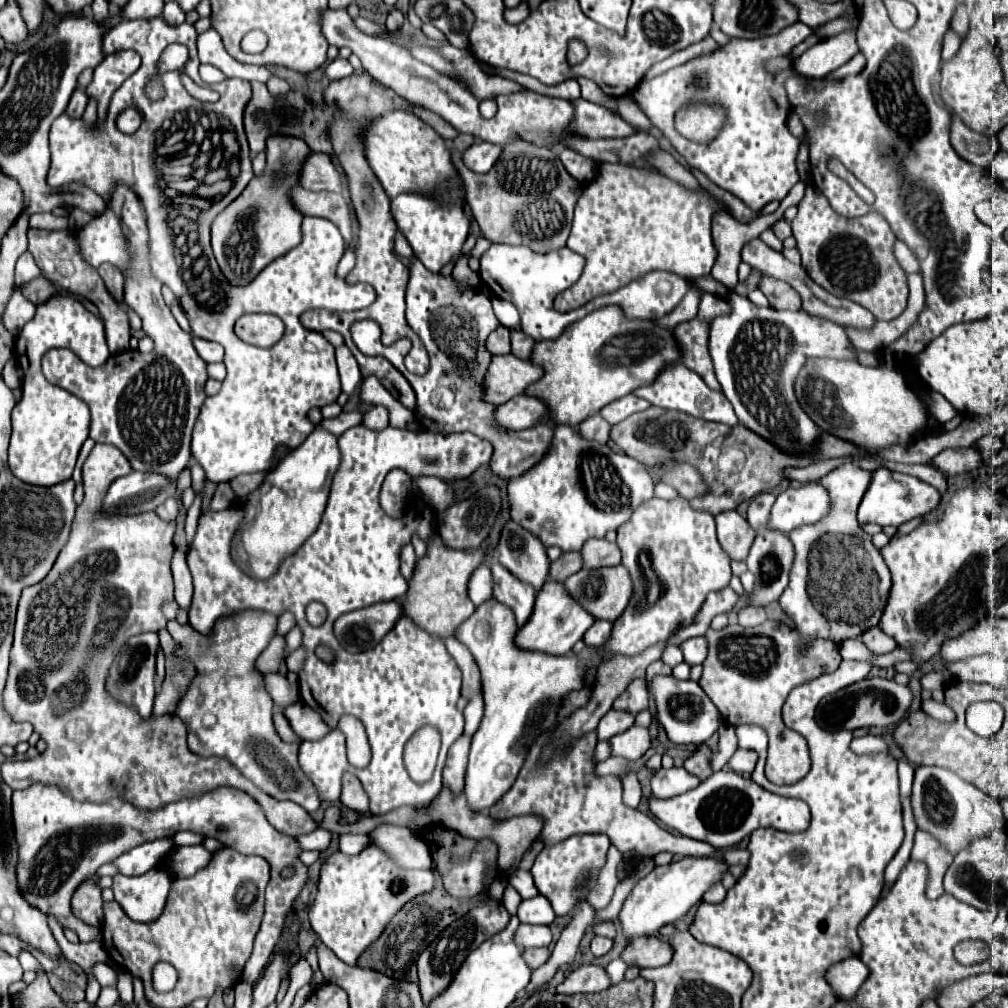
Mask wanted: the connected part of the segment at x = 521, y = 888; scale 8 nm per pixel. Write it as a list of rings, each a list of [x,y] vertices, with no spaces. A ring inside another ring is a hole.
[[[518,868],[518,870],[510,876],[508,882],[518,890],[518,894],[520,894],[522,898],[534,898],[534,896],[538,896],[538,890],[536,890],[536,886],[534,886],[532,874],[530,874],[528,870]]]

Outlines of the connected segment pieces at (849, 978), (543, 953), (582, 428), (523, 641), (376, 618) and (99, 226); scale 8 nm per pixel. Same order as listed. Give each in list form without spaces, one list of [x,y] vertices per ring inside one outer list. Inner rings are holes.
[[[850,958],[832,964],[832,968],[826,970],[826,982],[834,986],[834,992],[840,998],[852,998],[858,986],[866,980],[866,974],[868,968],[860,962],[860,958]]]
[[[528,948],[528,950],[522,952],[524,962],[526,962],[532,970],[540,968],[540,966],[548,960],[548,956],[550,956],[550,950],[548,950],[548,948]]]
[[[594,414],[578,426],[578,434],[582,434],[582,438],[586,438],[586,440],[606,444],[610,438],[610,424],[606,424],[606,420],[602,420],[600,414]]]
[[[548,580],[536,594],[534,610],[530,618],[526,620],[526,624],[518,628],[514,642],[520,650],[538,650],[538,652],[546,652],[552,656],[564,656],[572,650],[572,646],[578,640],[582,640],[584,632],[592,624],[594,624],[594,618],[580,604],[574,604],[570,596],[566,596],[566,590],[562,588],[562,584]]]
[[[398,600],[372,604],[348,614],[334,622],[334,636],[346,652],[364,652],[374,648],[402,616]]]
[[[106,208],[102,216],[96,216],[90,224],[78,230],[78,242],[84,260],[90,262],[94,268],[98,268],[102,262],[124,268],[128,260],[126,240],[122,236],[120,222],[114,212],[110,212],[110,208]]]

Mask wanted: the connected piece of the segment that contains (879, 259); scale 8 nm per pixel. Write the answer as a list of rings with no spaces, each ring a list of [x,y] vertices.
[[[808,186],[804,198],[798,204],[798,214],[790,224],[792,224],[794,238],[798,242],[798,250],[802,254],[802,266],[816,284],[820,284],[834,296],[848,298],[864,306],[866,310],[874,314],[876,320],[894,320],[896,316],[904,312],[906,302],[908,302],[906,272],[898,266],[892,254],[892,244],[896,236],[890,230],[888,222],[878,212],[870,212],[860,218],[844,218],[830,208],[826,196],[816,186]]]

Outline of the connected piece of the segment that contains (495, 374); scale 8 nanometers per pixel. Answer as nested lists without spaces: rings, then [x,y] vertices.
[[[514,354],[492,356],[482,382],[482,400],[490,404],[504,404],[506,400],[524,394],[524,388],[536,382],[544,370],[530,360],[518,360]]]

